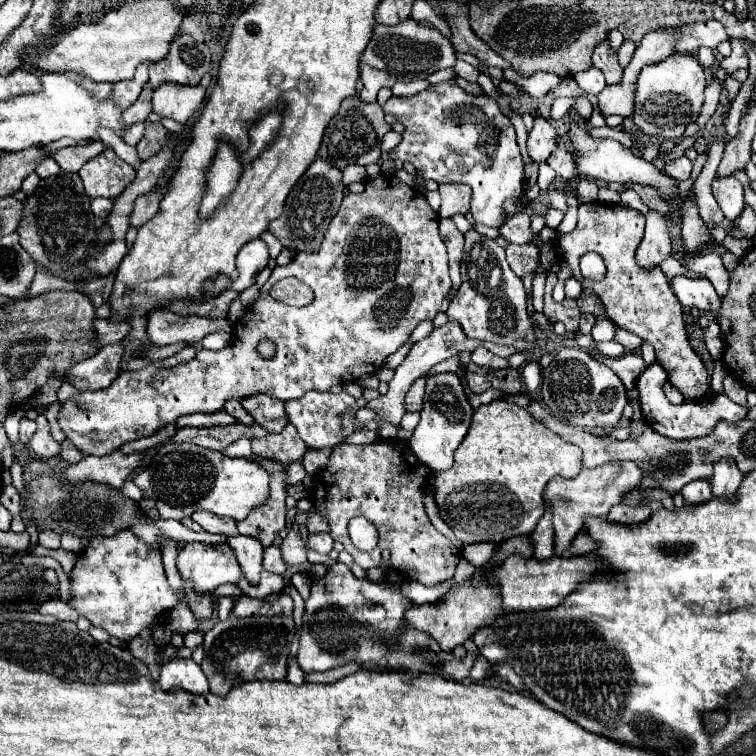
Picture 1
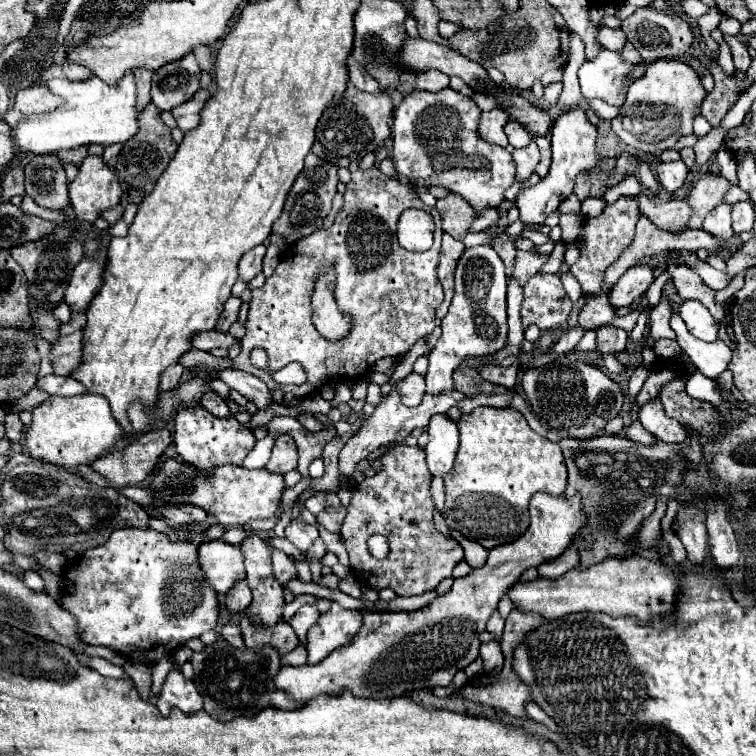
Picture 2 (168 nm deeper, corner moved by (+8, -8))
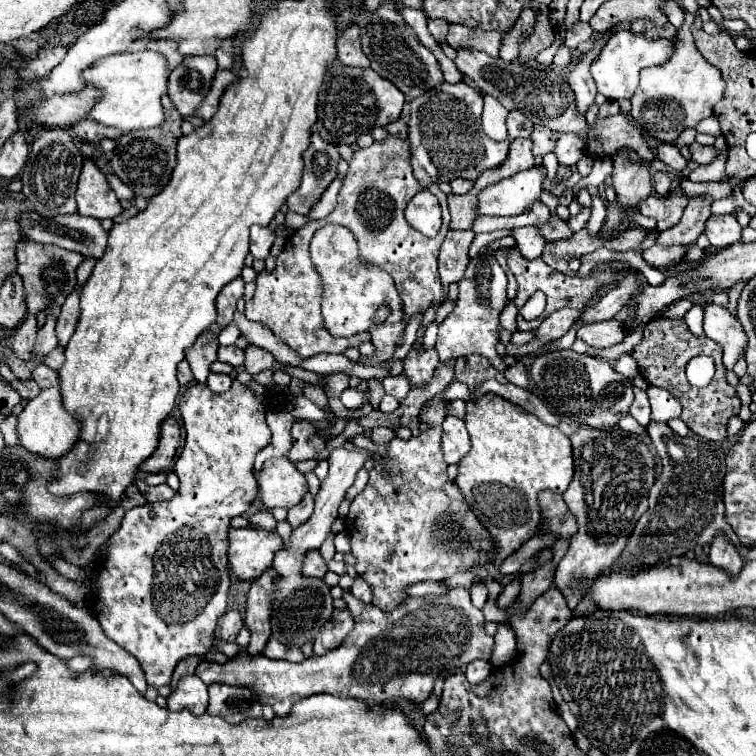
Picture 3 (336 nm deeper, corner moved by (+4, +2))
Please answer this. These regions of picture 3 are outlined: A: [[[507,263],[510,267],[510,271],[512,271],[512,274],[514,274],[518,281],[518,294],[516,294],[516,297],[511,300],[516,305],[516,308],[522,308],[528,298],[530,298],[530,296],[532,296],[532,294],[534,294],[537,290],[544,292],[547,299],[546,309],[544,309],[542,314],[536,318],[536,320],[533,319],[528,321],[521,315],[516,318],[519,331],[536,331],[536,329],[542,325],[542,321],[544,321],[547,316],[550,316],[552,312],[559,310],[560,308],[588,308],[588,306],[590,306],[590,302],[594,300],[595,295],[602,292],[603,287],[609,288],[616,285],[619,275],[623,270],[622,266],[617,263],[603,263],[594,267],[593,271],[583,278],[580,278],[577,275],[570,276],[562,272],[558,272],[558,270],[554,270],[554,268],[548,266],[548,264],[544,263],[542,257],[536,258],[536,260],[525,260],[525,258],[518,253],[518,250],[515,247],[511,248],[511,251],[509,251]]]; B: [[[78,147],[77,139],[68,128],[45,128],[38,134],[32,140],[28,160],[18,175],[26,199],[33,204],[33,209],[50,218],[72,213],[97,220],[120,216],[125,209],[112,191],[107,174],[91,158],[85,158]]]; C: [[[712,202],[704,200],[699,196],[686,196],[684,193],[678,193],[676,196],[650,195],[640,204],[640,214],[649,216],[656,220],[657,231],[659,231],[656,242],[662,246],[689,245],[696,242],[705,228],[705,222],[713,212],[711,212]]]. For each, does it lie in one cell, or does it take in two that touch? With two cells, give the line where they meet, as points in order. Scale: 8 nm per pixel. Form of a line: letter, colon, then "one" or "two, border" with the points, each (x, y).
A: one
B: two, border (85, 158), (74, 193), (77, 212)
C: two, border (688, 197), (679, 220), (667, 229), (659, 232)

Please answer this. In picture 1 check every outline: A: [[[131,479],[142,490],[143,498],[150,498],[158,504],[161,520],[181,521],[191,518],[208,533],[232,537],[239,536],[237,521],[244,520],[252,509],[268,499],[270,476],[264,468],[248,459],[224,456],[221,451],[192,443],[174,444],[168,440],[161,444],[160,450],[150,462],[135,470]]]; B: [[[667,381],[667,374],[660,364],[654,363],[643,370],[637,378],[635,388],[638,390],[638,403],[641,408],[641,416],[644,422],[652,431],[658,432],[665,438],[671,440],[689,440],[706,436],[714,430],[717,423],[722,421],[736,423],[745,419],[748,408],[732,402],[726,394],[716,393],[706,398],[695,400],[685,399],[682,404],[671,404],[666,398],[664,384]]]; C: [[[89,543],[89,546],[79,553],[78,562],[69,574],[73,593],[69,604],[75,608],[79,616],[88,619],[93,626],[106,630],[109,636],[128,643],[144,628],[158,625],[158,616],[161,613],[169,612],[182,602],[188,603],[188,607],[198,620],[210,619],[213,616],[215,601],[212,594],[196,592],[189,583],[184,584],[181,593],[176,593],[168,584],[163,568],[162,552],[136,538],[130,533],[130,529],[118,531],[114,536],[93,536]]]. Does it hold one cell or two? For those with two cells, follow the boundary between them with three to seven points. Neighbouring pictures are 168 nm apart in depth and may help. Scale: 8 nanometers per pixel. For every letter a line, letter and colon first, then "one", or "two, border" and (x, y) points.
A: two, border (191, 518), (197, 511), (205, 510), (210, 514), (218, 516), (230, 516), (236, 521)
B: one
C: one

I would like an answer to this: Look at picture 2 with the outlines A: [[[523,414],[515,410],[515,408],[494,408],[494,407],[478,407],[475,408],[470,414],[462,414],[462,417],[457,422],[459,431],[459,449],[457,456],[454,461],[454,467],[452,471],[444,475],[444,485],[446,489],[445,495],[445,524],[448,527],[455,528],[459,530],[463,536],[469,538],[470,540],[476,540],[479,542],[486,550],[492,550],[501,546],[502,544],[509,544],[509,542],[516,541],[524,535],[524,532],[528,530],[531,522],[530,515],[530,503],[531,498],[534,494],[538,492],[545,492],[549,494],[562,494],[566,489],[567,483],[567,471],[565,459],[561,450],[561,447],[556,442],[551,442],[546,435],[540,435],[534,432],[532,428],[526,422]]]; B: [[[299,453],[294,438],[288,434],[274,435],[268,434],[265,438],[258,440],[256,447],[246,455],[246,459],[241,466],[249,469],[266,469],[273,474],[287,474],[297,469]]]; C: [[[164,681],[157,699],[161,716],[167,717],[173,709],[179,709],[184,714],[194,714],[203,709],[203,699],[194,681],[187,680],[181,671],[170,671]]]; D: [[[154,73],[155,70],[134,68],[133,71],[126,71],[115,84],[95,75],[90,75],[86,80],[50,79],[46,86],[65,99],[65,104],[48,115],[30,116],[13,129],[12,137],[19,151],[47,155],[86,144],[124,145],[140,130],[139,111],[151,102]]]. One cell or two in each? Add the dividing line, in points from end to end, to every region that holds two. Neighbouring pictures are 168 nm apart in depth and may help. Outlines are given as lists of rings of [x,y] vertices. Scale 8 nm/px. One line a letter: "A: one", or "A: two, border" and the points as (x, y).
A: one
B: two, border (275, 437), (270, 453), (265, 468)
C: one
D: two, border (133, 71), (137, 91), (137, 108), (139, 110)

